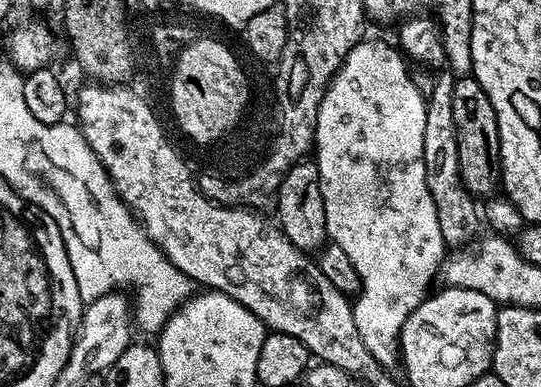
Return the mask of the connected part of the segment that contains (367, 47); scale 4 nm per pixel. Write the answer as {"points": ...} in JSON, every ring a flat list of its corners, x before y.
{"points":[[365,38,348,52,348,55,340,61,340,69,328,83,327,90,320,103,320,109,316,115,314,125,314,163,320,171,320,189,322,190,322,202,326,210,326,226,328,227,328,240,331,243,342,246,342,254,350,258,354,270,360,275,361,289,352,304,354,314,354,326,358,326,358,338,366,345,366,350,386,370,392,370,398,364,398,337,406,318,410,318,412,311,419,306,429,295,428,287,432,279,437,279,442,265,446,259,446,245,442,238,442,230,438,226,438,210,434,210,434,198,430,194,430,186,426,186,426,162,422,154,422,137,426,131,426,99,419,92,418,86,412,81,412,74,405,57,399,47,387,44,384,40,371,40]]}

